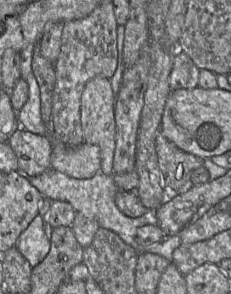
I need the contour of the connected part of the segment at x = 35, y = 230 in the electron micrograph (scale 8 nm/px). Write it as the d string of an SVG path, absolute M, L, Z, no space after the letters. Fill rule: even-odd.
M38 214L20 234L16 245L32 267L38 265L50 250L49 229Z

